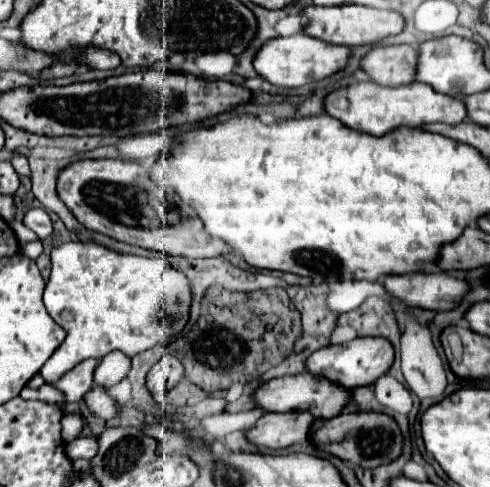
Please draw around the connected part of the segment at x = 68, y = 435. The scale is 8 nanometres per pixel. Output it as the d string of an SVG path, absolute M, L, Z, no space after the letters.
M64 412L64 416L62 416L62 438L66 442L78 438L82 428L84 428L84 418L78 412Z

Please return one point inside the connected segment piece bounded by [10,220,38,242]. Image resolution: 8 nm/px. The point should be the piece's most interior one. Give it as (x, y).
(20, 230)

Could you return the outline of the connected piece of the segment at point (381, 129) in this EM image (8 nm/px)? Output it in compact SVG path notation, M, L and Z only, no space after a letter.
M354 82L350 86L342 86L332 90L324 98L324 112L338 118L344 126L360 132L368 132L372 136L382 136L398 126L418 128L420 124L432 122L446 122L446 124L460 124L466 118L466 108L462 100L444 96L434 92L432 86L410 82L400 86L380 86L374 82Z

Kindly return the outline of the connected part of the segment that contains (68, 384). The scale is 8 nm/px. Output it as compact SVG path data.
M98 358L84 360L76 368L72 368L72 372L64 374L54 384L58 390L64 392L66 402L78 402L94 386L94 370L96 370L96 364L100 364Z

